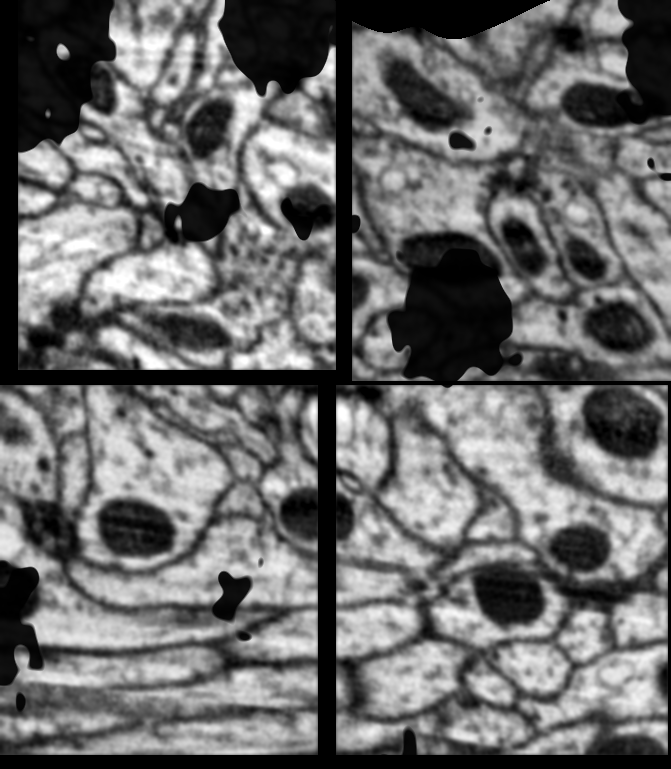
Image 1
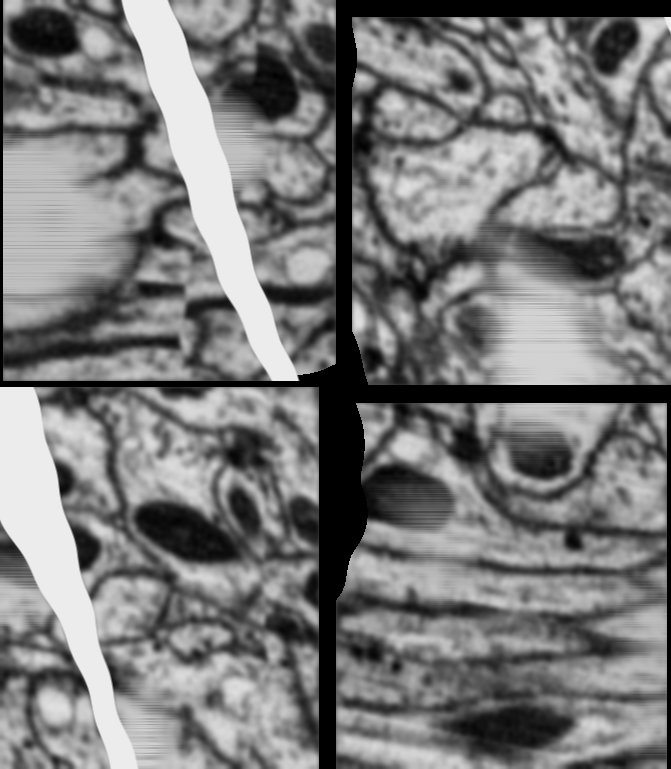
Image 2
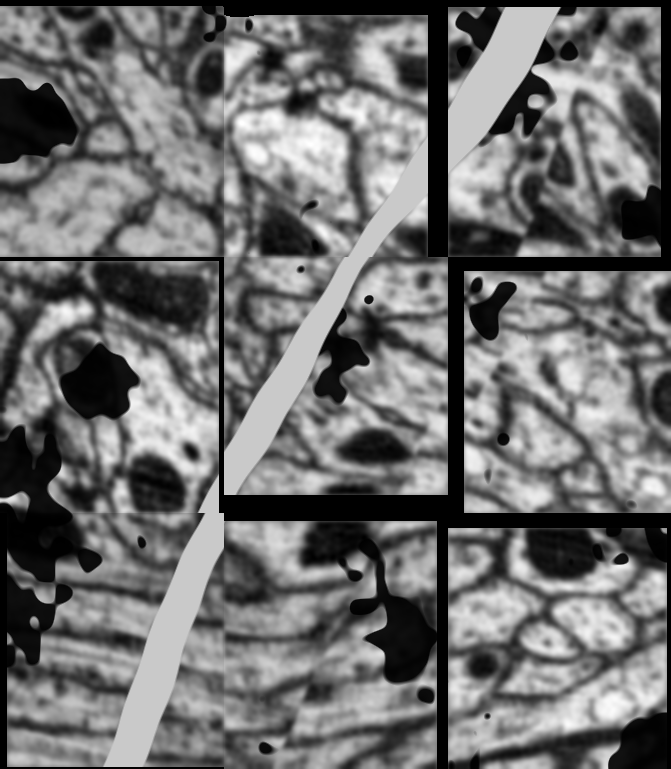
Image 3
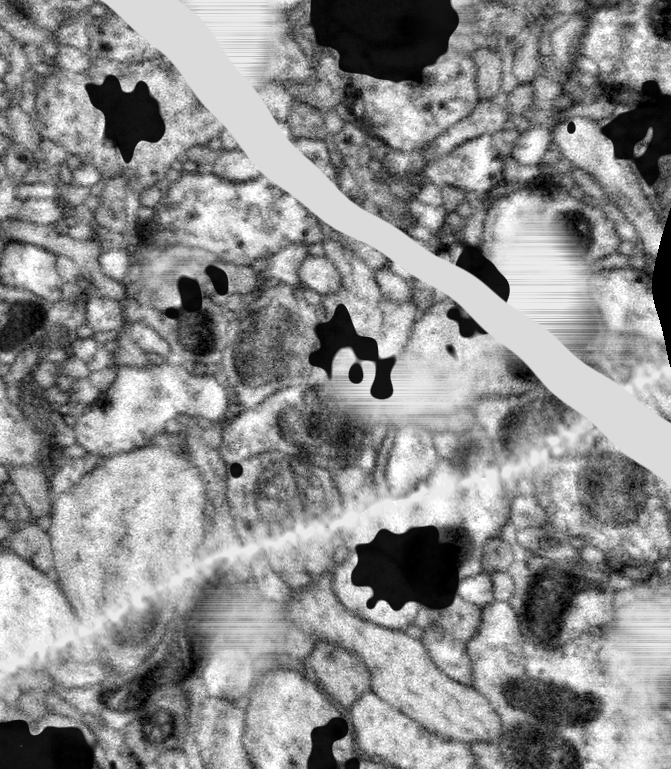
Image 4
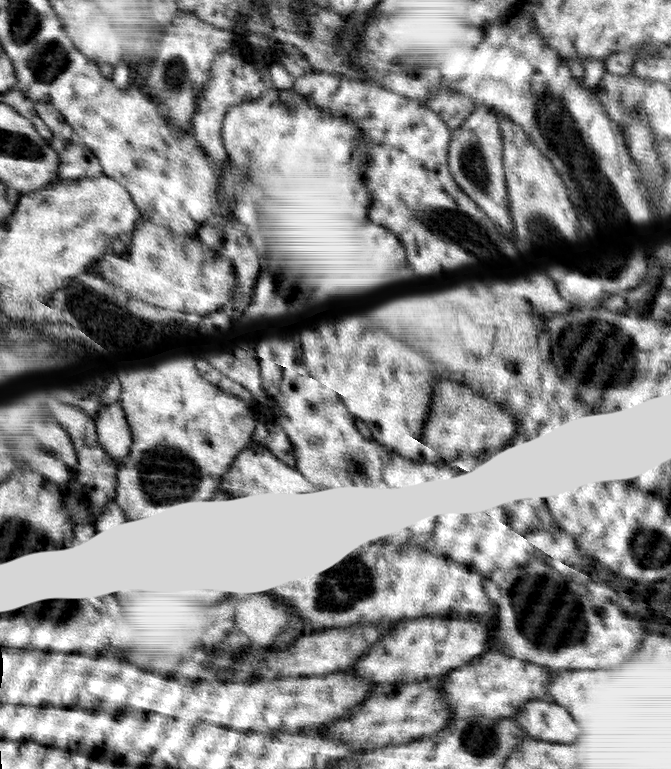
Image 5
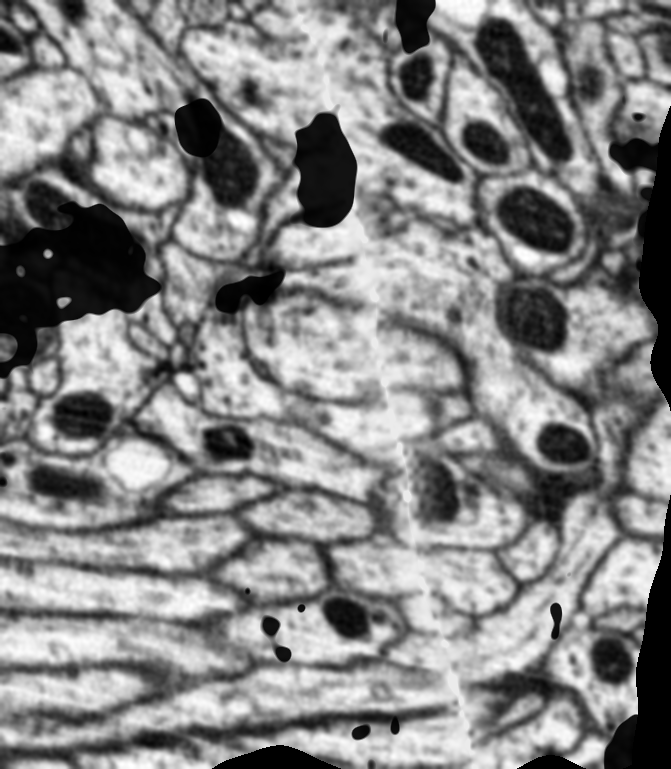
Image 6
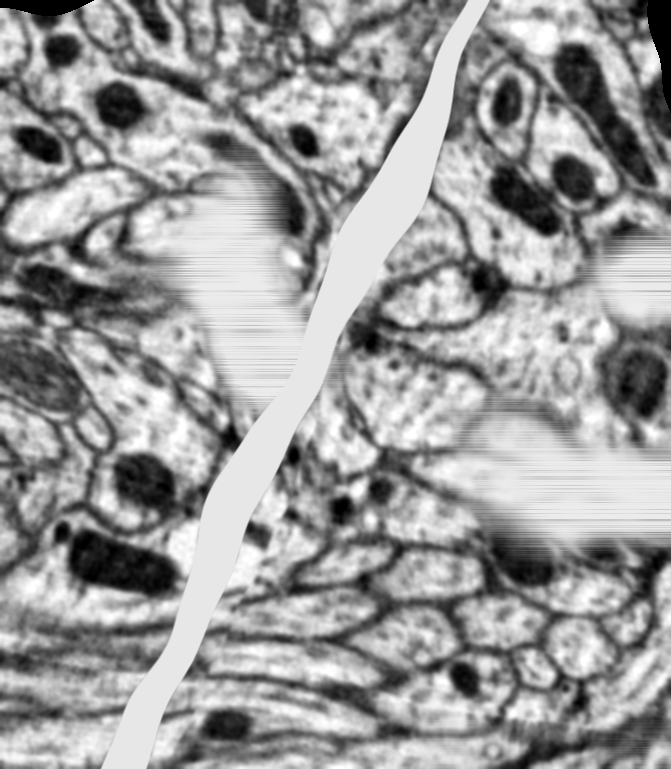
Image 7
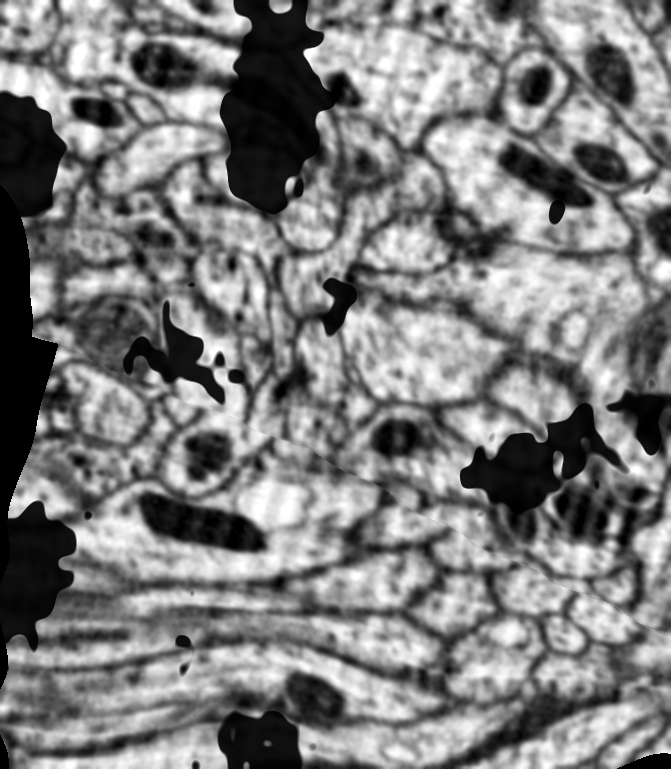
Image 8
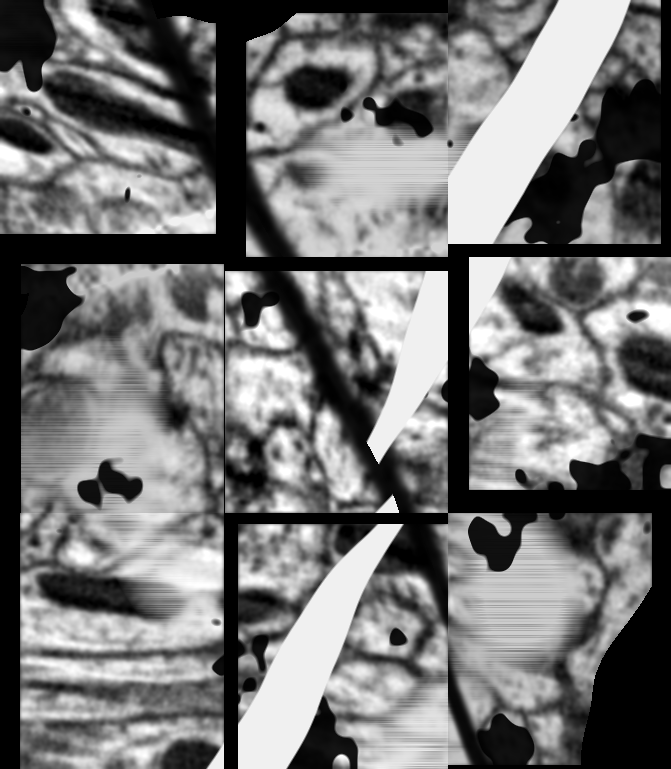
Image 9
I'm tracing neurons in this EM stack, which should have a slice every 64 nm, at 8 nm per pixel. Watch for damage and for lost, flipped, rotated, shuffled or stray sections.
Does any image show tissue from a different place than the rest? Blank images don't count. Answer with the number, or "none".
4

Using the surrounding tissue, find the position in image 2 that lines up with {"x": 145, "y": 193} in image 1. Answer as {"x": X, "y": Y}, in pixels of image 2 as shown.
{"x": 546, "y": 118}

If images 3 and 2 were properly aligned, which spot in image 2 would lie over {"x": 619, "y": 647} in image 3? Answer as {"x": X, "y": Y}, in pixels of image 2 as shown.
{"x": 316, "y": 201}

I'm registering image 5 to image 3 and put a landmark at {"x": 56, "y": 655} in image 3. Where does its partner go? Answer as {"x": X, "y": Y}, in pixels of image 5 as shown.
{"x": 66, "y": 731}

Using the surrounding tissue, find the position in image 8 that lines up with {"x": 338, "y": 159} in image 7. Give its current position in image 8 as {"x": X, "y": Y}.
{"x": 377, "y": 108}

